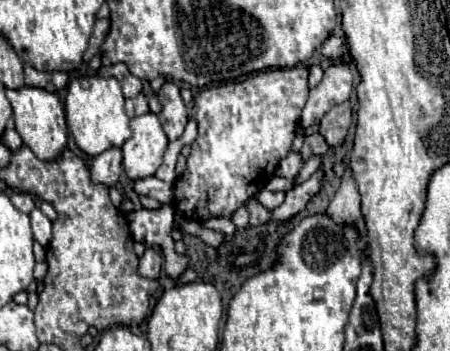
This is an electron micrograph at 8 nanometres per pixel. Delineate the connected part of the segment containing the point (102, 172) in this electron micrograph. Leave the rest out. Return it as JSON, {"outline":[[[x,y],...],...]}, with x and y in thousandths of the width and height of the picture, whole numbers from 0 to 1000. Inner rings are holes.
{"outline":[[[247,419],[216,442],[202,470],[202,510],[211,521],[233,521],[233,527],[256,527],[264,516],[273,481],[273,436],[260,419]]]}

